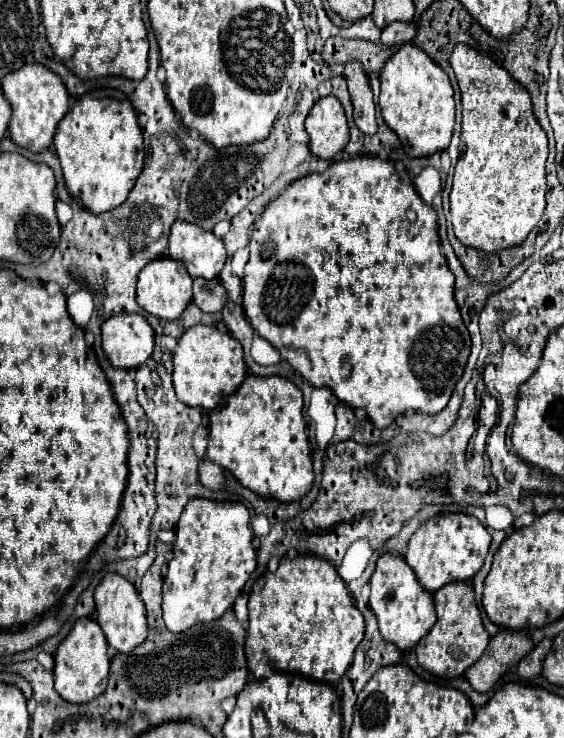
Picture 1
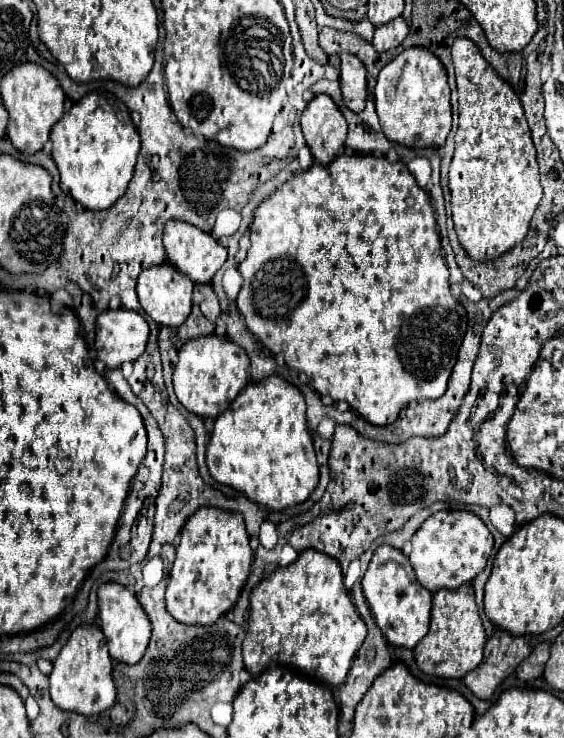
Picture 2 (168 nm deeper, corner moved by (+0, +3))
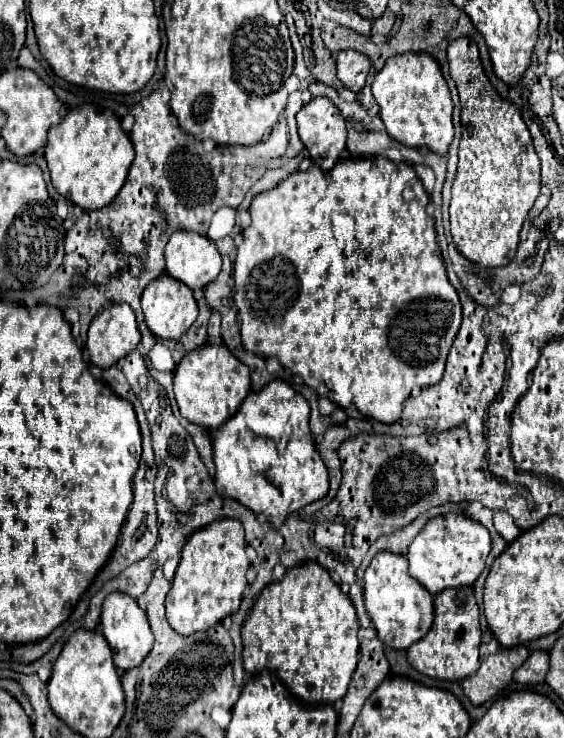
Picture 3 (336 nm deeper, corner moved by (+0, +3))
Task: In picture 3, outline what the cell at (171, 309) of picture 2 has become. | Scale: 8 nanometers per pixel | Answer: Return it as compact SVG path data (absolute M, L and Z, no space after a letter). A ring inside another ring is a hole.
M161 274L159 278L155 278L143 290L141 308L145 314L145 324L149 326L151 334L155 338L163 338L163 340L179 340L183 336L183 332L187 332L197 318L197 302L193 298L193 292L183 282L167 276L167 274Z

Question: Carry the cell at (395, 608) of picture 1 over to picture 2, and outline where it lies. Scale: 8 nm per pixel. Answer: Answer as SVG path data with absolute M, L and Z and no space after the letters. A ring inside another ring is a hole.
M379 546L373 552L361 584L375 622L383 630L389 644L415 648L415 644L429 632L431 592L419 584L407 556L393 546Z

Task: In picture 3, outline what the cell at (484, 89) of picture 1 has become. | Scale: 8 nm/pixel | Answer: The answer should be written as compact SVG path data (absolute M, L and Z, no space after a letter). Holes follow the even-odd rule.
M465 36L453 40L447 46L447 60L451 68L451 78L455 80L461 98L461 126L463 126L463 138L459 146L459 166L453 180L451 206L449 206L451 238L457 250L467 260L485 268L505 266L515 256L523 220L531 210L535 198L539 196L539 188L541 188L539 160L533 150L533 140L529 136L529 130L525 128L525 122L521 118L521 110L509 100L503 100L487 80L479 60L477 44Z

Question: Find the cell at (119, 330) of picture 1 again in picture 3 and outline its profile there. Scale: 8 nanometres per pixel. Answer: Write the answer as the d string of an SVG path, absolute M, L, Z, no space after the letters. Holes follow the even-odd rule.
M111 304L103 308L91 322L87 332L87 348L91 362L109 368L137 348L141 340L135 314L129 304Z

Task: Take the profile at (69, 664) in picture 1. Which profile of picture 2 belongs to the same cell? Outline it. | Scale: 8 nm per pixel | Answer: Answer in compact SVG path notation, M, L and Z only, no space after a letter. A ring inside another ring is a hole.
M81 624L73 630L67 644L61 648L59 656L53 662L53 672L49 674L51 682L51 700L63 710L75 710L79 714L91 716L99 714L113 706L115 702L115 684L113 684L113 664L105 648L105 636L99 626Z

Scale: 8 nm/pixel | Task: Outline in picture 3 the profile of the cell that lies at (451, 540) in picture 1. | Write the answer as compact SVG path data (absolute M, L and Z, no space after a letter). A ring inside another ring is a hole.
M447 512L431 518L411 542L407 560L411 576L423 584L433 596L447 590L473 584L485 570L485 560L491 550L491 538L483 524L461 512Z

